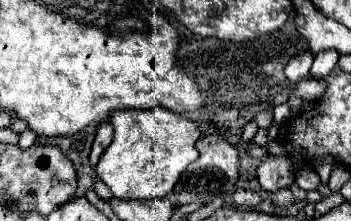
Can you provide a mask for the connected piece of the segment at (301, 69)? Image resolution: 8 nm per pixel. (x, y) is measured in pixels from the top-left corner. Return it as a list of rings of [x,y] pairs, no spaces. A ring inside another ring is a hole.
[[[306,50],[306,52],[300,52],[300,54],[296,54],[290,62],[288,62],[288,66],[286,66],[286,78],[290,80],[290,82],[300,82],[300,80],[308,80],[308,70],[310,70],[310,64],[314,62],[314,58],[310,56],[310,52]]]

